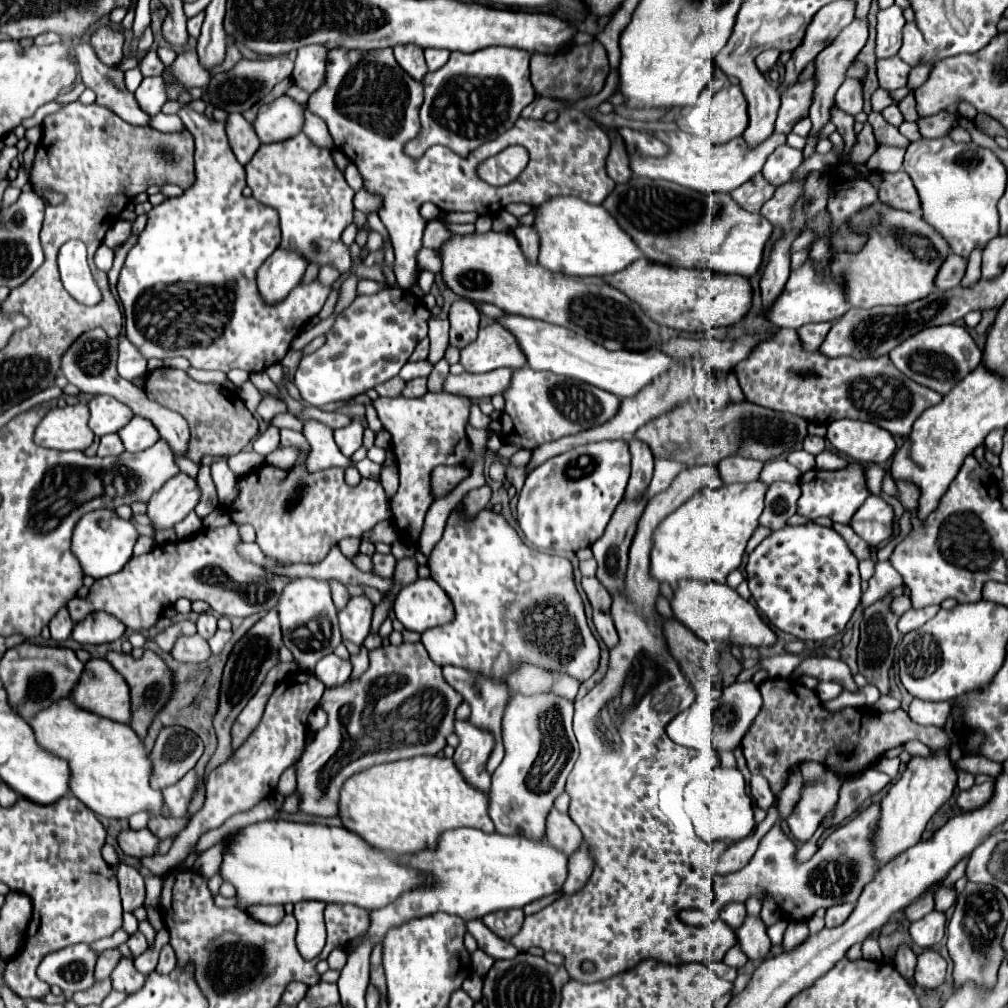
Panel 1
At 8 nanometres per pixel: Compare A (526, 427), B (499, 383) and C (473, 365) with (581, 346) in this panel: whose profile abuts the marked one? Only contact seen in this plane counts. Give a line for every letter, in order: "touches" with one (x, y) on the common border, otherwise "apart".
A: touches (575, 379)
B: apart
C: touches (515, 339)

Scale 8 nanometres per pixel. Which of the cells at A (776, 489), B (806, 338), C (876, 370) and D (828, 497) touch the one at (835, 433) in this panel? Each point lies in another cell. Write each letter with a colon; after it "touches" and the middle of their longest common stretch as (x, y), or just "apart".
A: apart
B: apart
C: touches (864, 420)
D: touches (857, 461)

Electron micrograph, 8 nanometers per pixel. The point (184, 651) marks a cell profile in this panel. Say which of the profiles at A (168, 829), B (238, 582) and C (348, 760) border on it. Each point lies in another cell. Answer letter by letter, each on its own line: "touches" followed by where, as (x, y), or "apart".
A: apart
B: apart
C: apart

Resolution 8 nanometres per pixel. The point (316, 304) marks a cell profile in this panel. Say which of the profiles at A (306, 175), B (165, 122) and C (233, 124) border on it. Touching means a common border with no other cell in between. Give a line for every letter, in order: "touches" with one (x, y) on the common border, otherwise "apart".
A: touches (275, 211)
B: touches (181, 120)
C: touches (231, 146)

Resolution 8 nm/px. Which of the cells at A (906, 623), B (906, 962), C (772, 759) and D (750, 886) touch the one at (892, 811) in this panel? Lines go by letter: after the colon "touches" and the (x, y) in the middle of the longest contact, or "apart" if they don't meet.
A: apart
B: apart
C: touches (939, 747)
D: touches (874, 833)

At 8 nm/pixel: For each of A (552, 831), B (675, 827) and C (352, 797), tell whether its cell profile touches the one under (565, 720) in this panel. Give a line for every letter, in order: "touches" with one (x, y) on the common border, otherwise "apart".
A: touches (546, 821)
B: touches (576, 744)
C: touches (489, 814)

